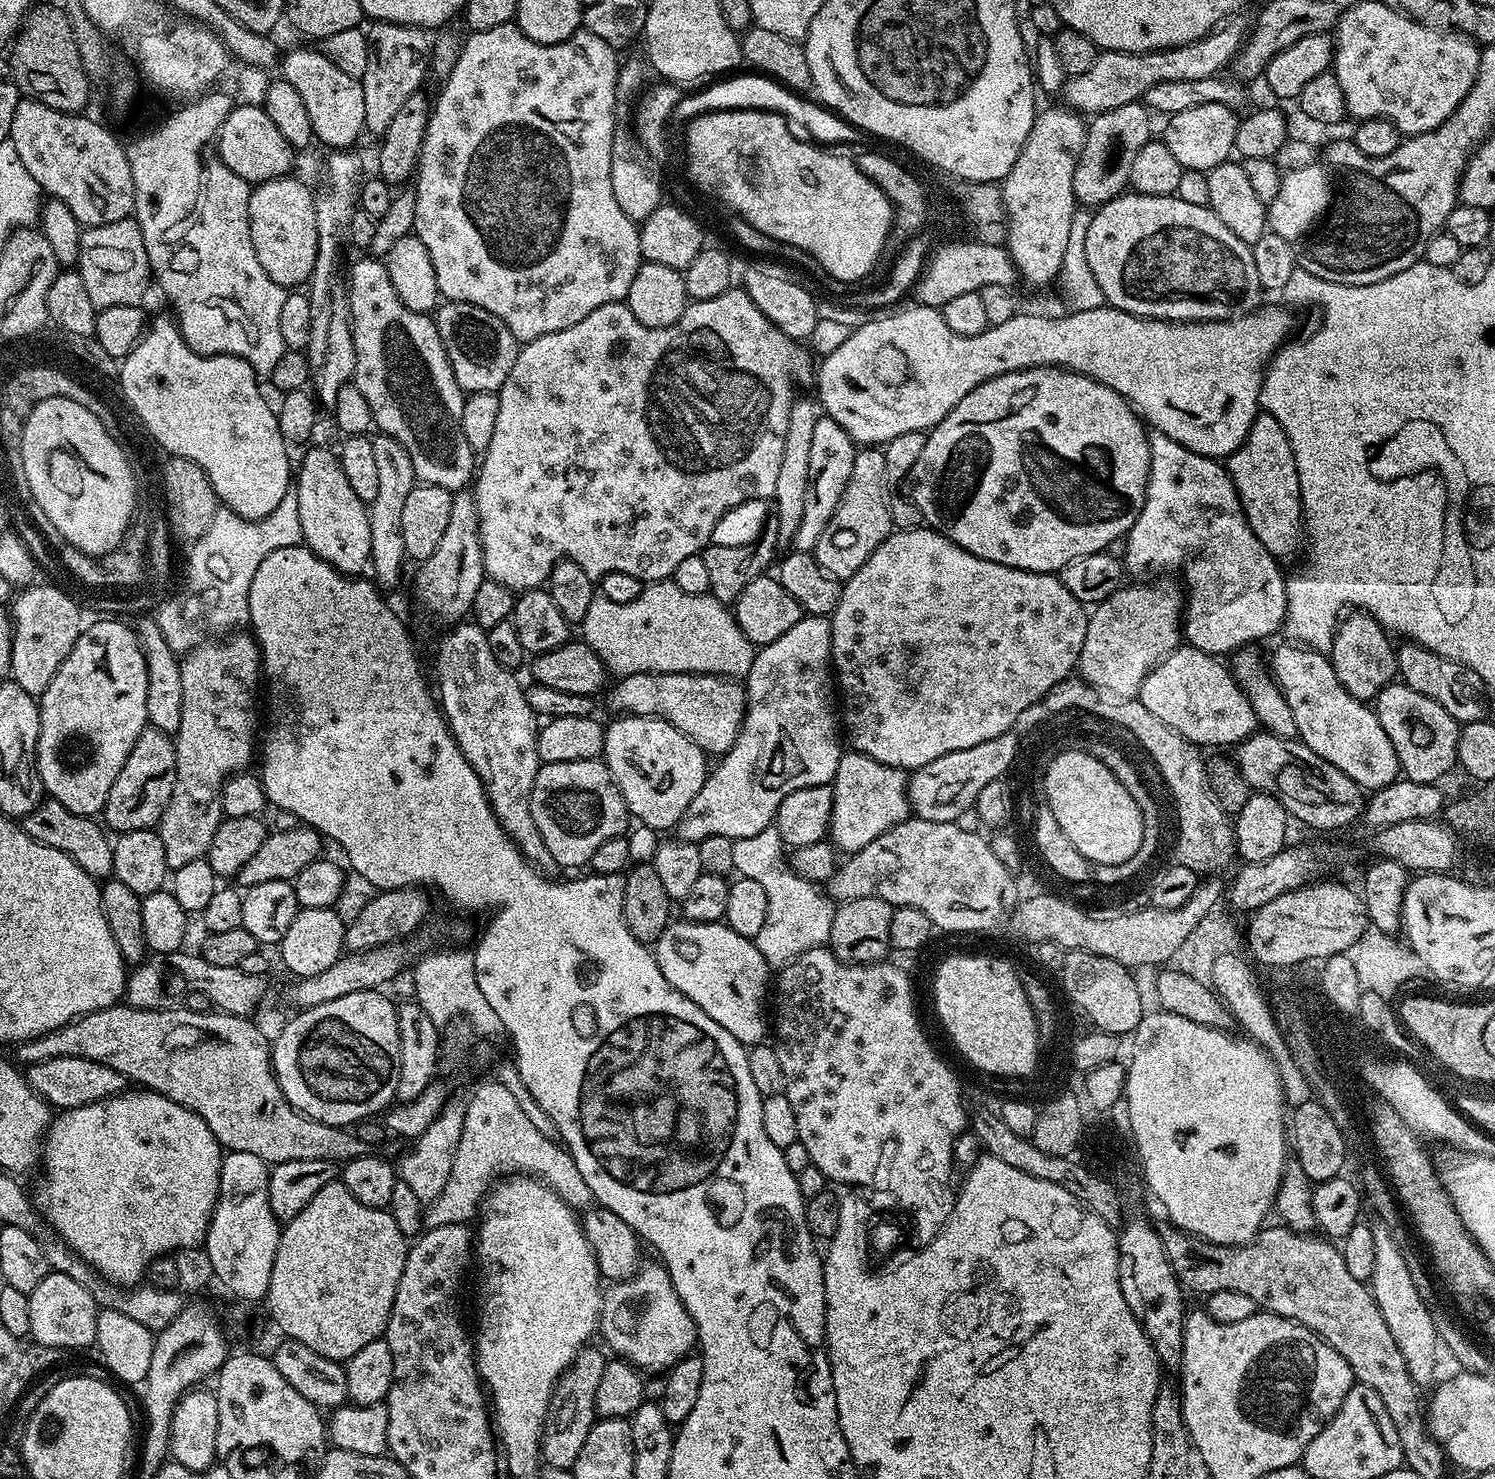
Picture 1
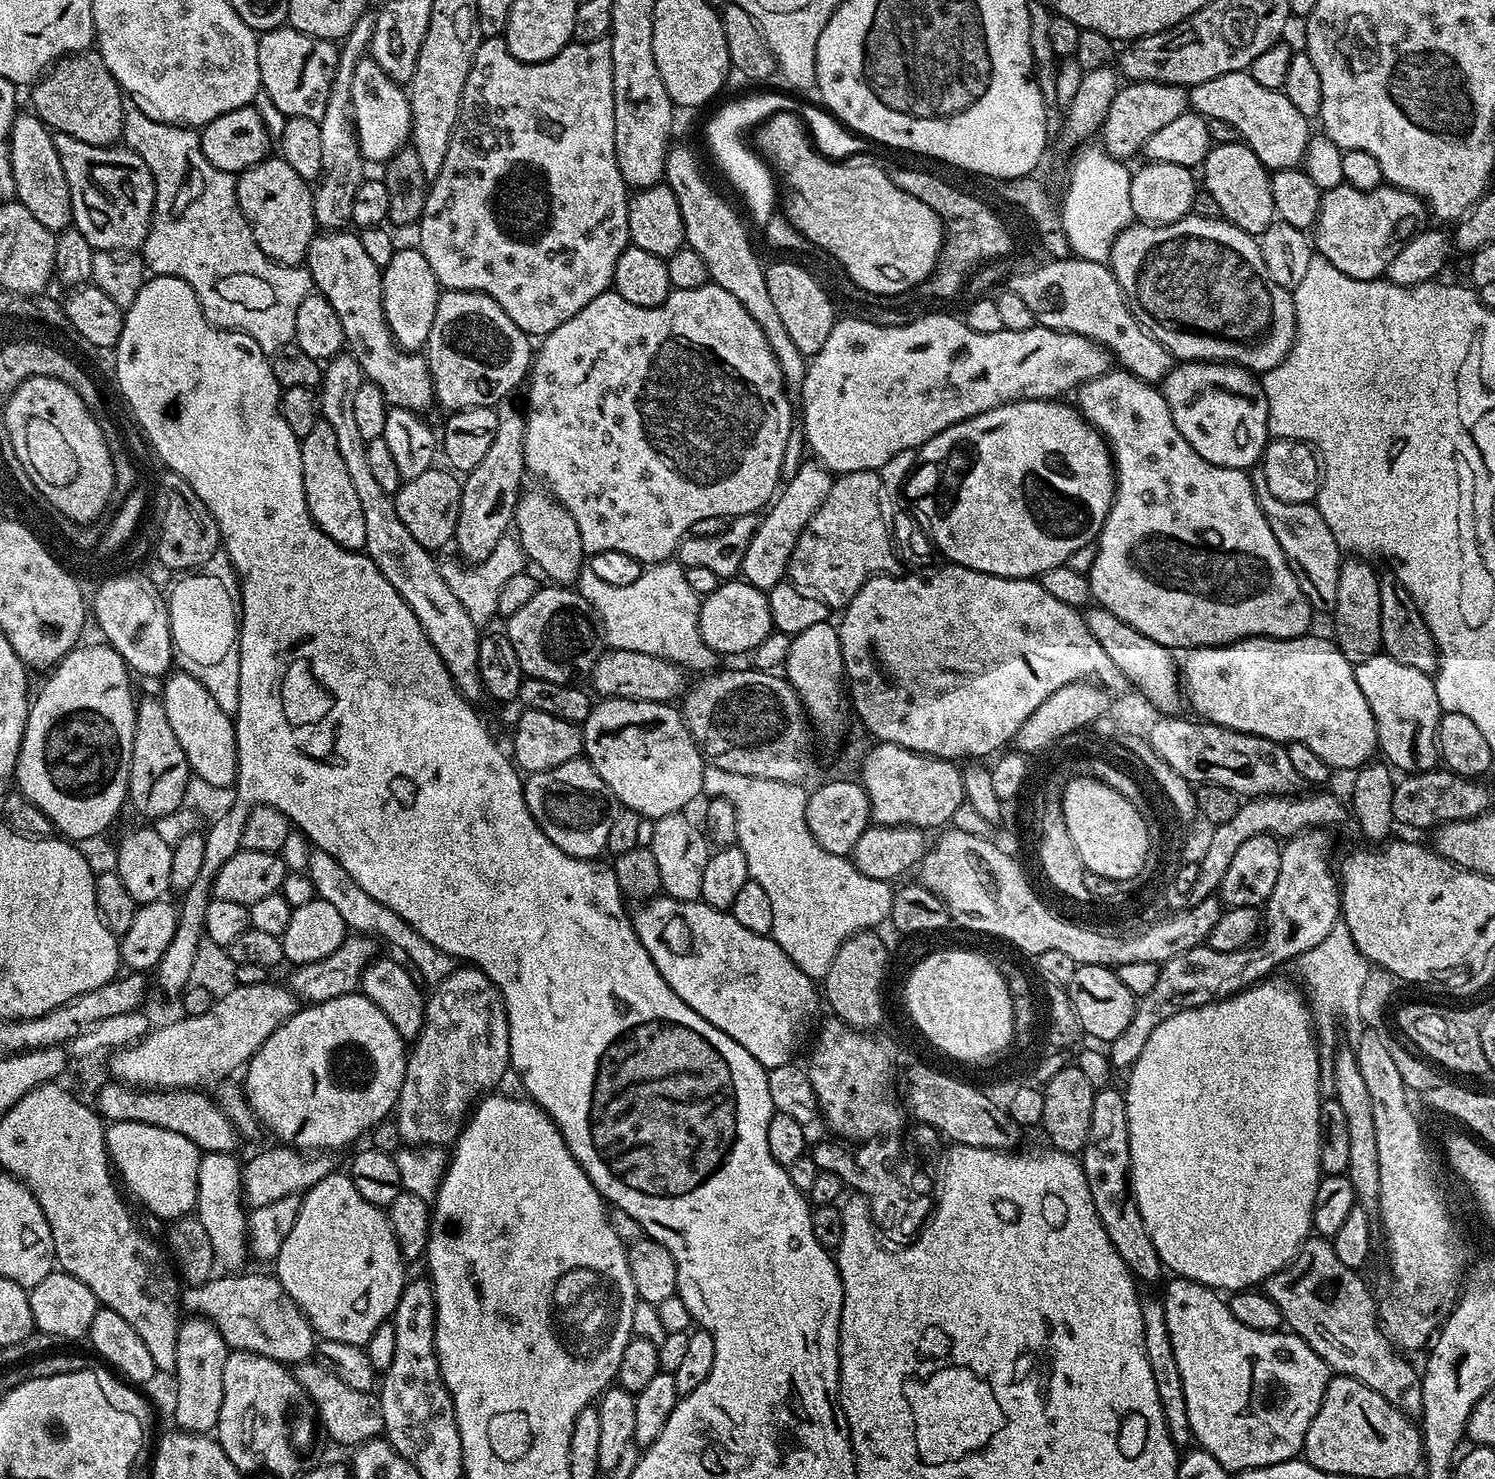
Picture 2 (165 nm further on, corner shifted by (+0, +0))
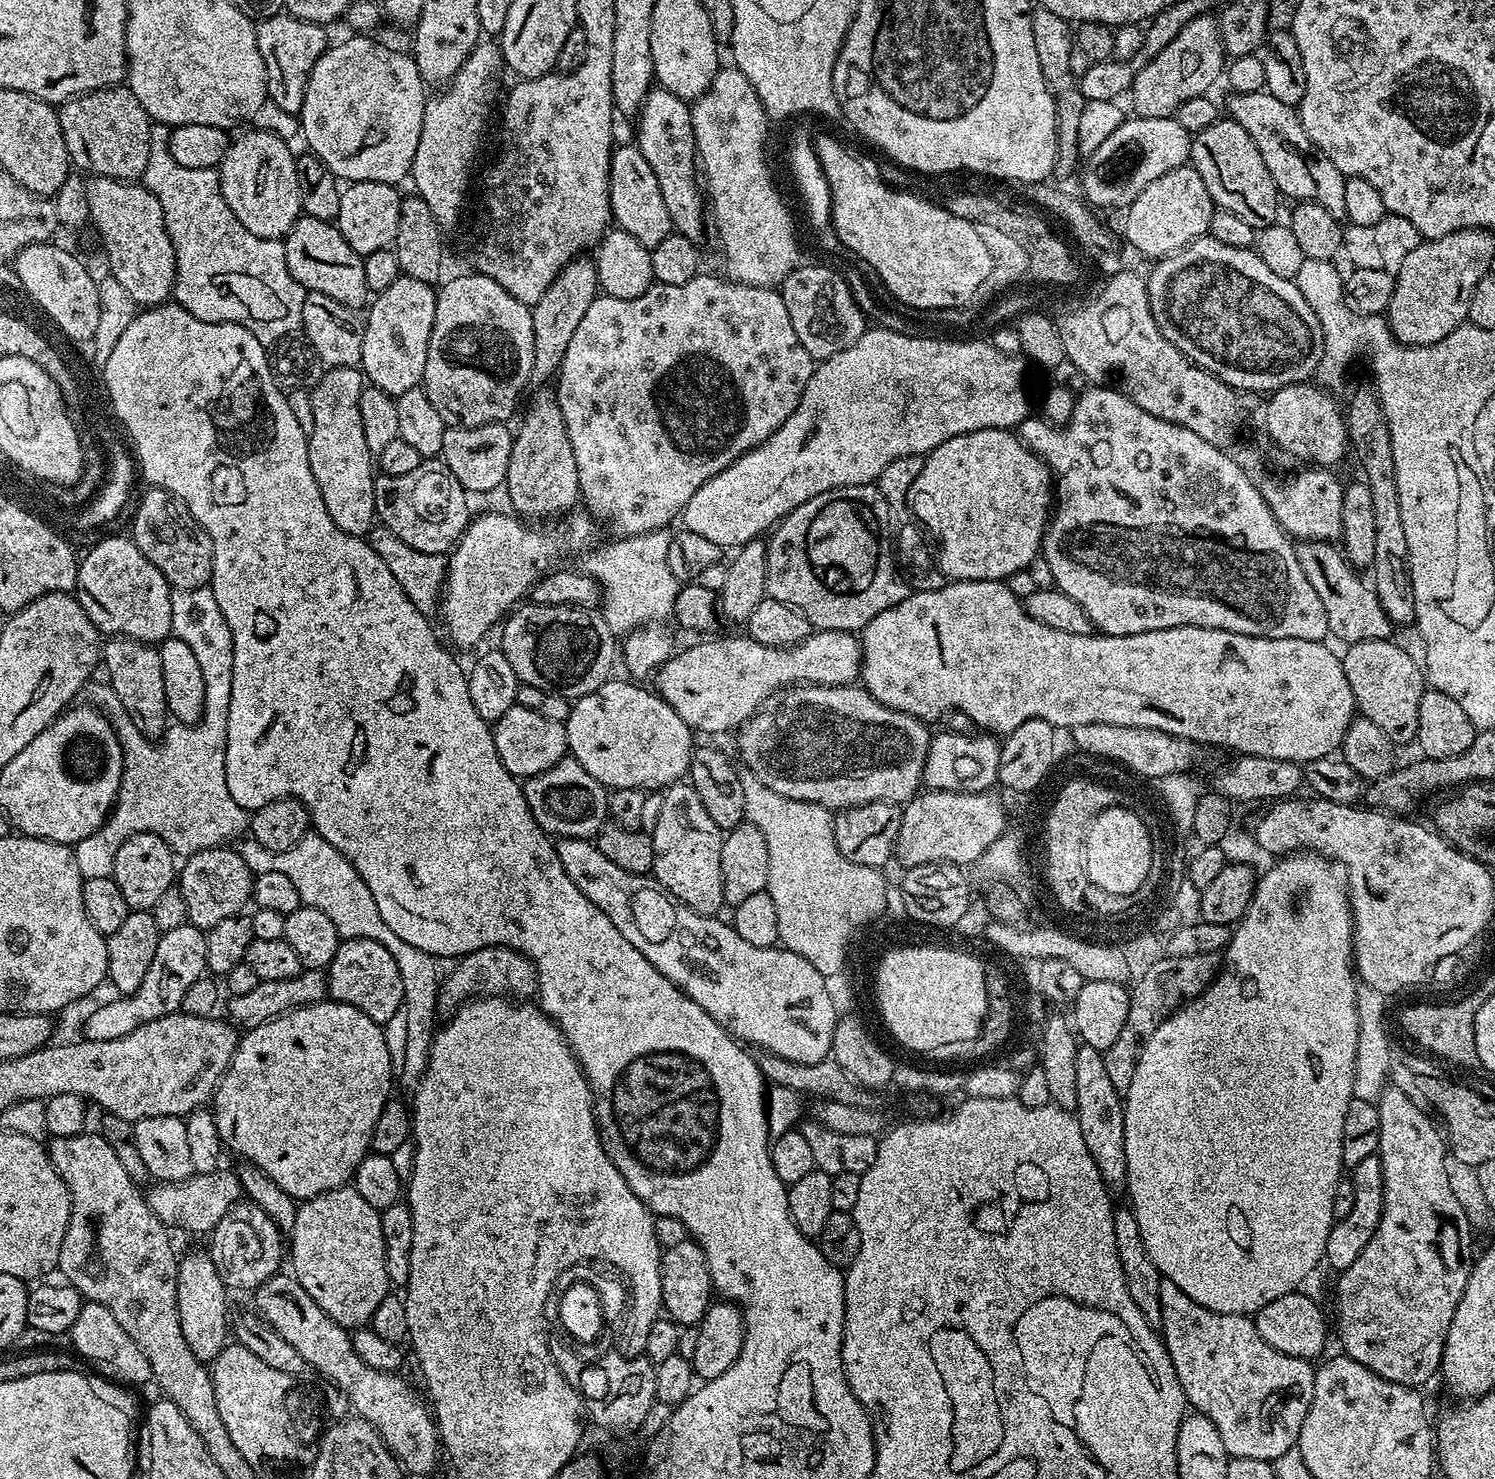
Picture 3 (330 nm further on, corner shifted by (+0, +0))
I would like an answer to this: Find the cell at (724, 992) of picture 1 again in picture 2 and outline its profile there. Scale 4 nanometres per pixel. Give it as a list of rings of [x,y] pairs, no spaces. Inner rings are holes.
[[[660,894],[651,900],[643,901],[637,908],[640,909],[631,913],[636,936],[642,942],[642,946],[646,946],[646,954],[650,954],[654,966],[658,966],[658,974],[662,974],[662,978],[672,987],[674,994],[678,994],[678,998],[682,998],[682,1002],[686,1002],[686,1006],[690,1006],[695,1012],[702,1014],[702,1018],[706,1018],[706,1022],[710,1022],[718,1030],[722,1030],[727,1036],[734,1038],[734,1042],[738,1042],[738,1046],[746,1049],[764,1069],[793,1063],[795,1056],[792,1055],[799,1050],[800,1043],[803,1042],[804,1035],[807,1034],[808,1027],[811,1026],[812,1019],[816,1016],[816,1007],[822,1004],[822,996],[813,980],[806,974],[802,974],[802,970],[798,970],[798,966],[794,966],[794,962],[790,962],[790,958],[786,954],[786,950],[782,950],[782,946],[778,946],[771,936],[754,934],[754,930],[746,930],[746,926],[742,926],[732,917],[731,911],[712,908],[700,900],[675,900],[673,896]]]

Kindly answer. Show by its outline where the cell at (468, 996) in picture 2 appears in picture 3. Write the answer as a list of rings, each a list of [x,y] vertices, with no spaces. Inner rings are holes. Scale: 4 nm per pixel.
[[[486,946],[482,950],[474,950],[470,954],[459,957],[456,964],[443,977],[440,985],[441,1009],[455,1009],[465,1000],[481,996],[507,996],[524,1002],[535,997],[538,992],[536,968],[518,950],[506,946]]]

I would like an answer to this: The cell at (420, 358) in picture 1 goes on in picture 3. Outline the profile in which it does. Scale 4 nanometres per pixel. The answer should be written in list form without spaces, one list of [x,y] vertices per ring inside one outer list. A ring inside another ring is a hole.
[[[302,214],[296,219],[283,242],[286,266],[305,290],[326,294],[326,298],[334,298],[334,302],[342,302],[342,306],[347,308],[360,310],[369,303],[364,257],[352,249],[346,238],[342,238],[340,229],[333,221]]]

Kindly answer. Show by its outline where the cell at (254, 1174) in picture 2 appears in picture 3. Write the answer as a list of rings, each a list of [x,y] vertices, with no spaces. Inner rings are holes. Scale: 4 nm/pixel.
[[[224,1171],[198,1172],[189,1176],[187,1180],[153,1183],[146,1192],[150,1210],[154,1210],[154,1214],[158,1214],[158,1218],[168,1225],[169,1229],[181,1228],[184,1232],[211,1234],[218,1222],[222,1222],[222,1218],[226,1218],[230,1209],[242,1200],[240,1179],[235,1171]]]

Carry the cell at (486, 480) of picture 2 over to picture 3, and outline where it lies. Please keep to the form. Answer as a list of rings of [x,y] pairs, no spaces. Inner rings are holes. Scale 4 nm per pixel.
[[[581,254],[562,269],[558,278],[550,284],[550,290],[546,290],[546,294],[542,294],[542,298],[531,305],[534,322],[534,366],[530,366],[529,385],[547,385],[559,373],[562,358],[566,358],[566,349],[570,347],[570,338],[574,338],[574,330],[578,330],[586,310],[590,310],[590,302],[596,300],[599,292],[596,261],[591,255]]]

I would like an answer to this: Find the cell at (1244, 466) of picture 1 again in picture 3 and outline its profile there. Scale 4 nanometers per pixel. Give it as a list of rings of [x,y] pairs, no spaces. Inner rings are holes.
[[[1302,540],[1295,545],[1296,557],[1302,566],[1302,574],[1314,586],[1318,598],[1322,598],[1322,606],[1326,606],[1326,622],[1328,631],[1334,637],[1344,640],[1345,645],[1366,642],[1367,640],[1387,640],[1394,631],[1393,622],[1373,589],[1359,580],[1357,569],[1349,564],[1343,551],[1335,543],[1326,540]]]

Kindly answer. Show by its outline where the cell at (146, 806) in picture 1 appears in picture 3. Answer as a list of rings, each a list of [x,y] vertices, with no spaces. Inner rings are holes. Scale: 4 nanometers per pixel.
[[[113,636],[105,639],[102,644],[102,664],[108,667],[108,680],[112,683],[112,692],[116,695],[116,700],[121,704],[123,715],[138,726],[138,730],[143,736],[149,738],[163,737],[170,724],[170,713],[166,702],[166,686],[162,679],[162,658],[159,647],[143,644],[137,640],[131,640],[125,636]]]

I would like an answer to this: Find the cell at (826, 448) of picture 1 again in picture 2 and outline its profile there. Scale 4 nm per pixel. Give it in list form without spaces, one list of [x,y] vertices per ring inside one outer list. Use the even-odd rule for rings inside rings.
[[[805,462],[800,465],[794,478],[786,481],[779,489],[778,495],[771,501],[770,507],[763,513],[758,534],[750,542],[746,558],[740,567],[743,579],[755,588],[767,590],[787,577],[788,563],[794,554],[794,546],[806,530],[810,518],[814,518],[818,506],[826,502],[826,494],[830,494],[833,479],[833,473],[819,462]]]

